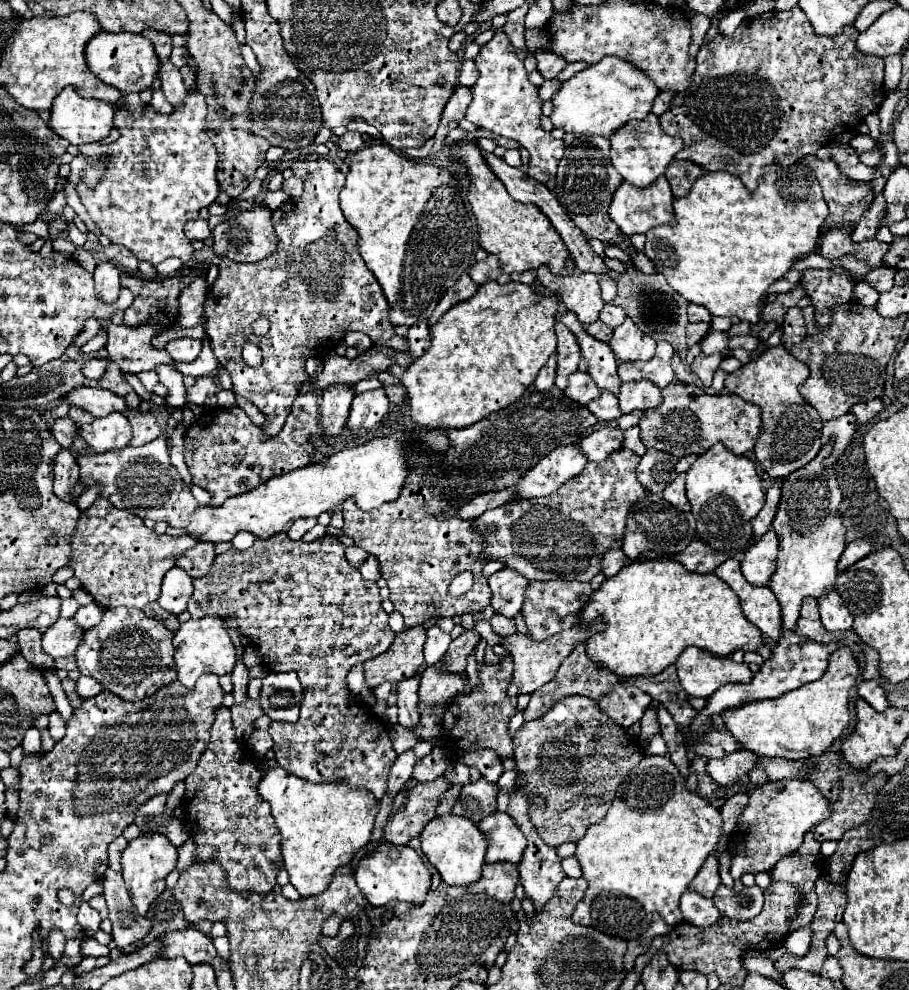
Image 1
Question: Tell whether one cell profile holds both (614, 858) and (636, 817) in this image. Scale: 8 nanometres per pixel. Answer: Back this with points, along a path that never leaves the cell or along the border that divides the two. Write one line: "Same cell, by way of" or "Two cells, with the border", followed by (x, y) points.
Same cell, by way of (612, 835)

